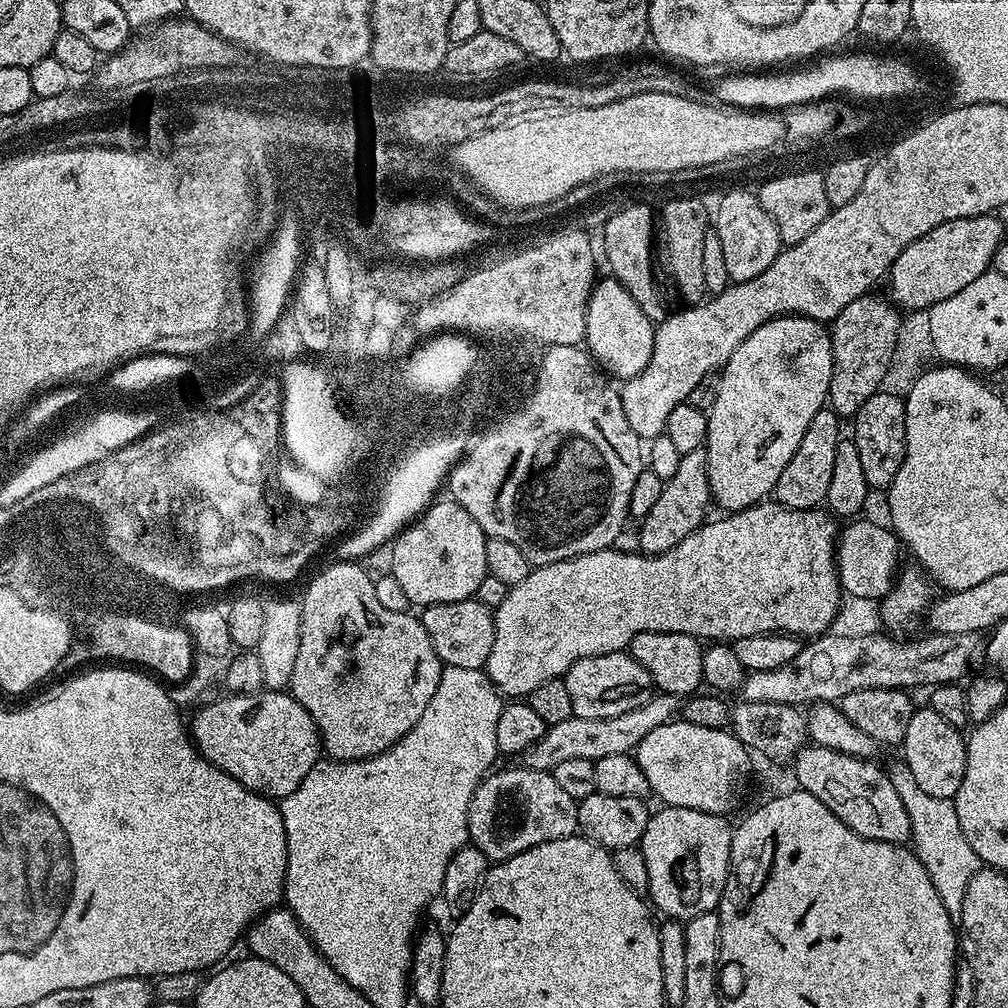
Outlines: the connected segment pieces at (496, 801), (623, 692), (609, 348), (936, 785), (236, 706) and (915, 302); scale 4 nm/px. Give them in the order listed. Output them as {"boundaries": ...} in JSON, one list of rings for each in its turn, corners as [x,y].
{"boundaries":[[[[523,766],[496,771],[489,771],[470,798],[468,839],[471,847],[482,850],[489,861],[499,862],[514,858],[514,854],[522,854],[522,850],[530,850],[542,842],[554,842],[558,838],[577,835],[578,802],[558,786],[552,772],[539,772]]],[[[627,651],[576,660],[562,679],[570,694],[572,714],[578,718],[614,718],[638,710],[654,695],[650,674]]],[[[615,278],[607,279],[597,279],[590,294],[584,335],[586,348],[592,359],[609,377],[620,382],[633,380],[650,363],[656,341],[654,321]]],[[[931,706],[923,707],[917,707],[910,718],[910,727],[906,729],[906,738],[902,745],[902,760],[908,765],[910,774],[914,774],[914,782],[918,782],[918,786],[922,786],[926,794],[951,800],[958,794],[958,786],[962,786],[968,746],[961,729],[950,726],[946,718],[934,714]]],[[[261,690],[240,695],[224,694],[221,700],[216,700],[213,704],[208,704],[205,708],[197,710],[196,717],[190,720],[190,735],[193,744],[200,751],[201,756],[205,756],[211,764],[218,766],[226,774],[230,774],[230,778],[242,782],[242,786],[246,786],[251,792],[257,792],[260,796],[267,796],[269,798],[283,798],[290,795],[294,790],[298,790],[298,782],[302,782],[302,778],[306,778],[306,774],[310,774],[310,770],[322,756],[320,731],[316,729],[316,723],[310,718],[306,706],[302,706],[302,702],[298,702],[284,690]]],[[[989,214],[987,216],[971,216],[970,218],[958,218],[950,222],[942,222],[942,226],[934,226],[922,238],[910,242],[902,254],[892,264],[890,269],[890,281],[892,280],[892,296],[901,309],[929,309],[953,294],[958,294],[965,286],[970,286],[974,278],[978,278],[983,272],[989,271],[992,259],[998,250],[998,246],[1005,243],[1004,228],[1000,225],[999,215]]]]}

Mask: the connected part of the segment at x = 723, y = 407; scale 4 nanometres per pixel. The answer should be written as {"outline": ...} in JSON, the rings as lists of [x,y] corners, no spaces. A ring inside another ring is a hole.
{"outline":[[[778,316],[767,320],[734,354],[720,372],[720,389],[714,406],[708,413],[708,477],[713,501],[724,507],[725,513],[740,512],[743,508],[761,503],[776,490],[786,462],[794,458],[806,426],[814,422],[814,414],[825,407],[832,377],[832,338],[829,329],[809,316]]]}

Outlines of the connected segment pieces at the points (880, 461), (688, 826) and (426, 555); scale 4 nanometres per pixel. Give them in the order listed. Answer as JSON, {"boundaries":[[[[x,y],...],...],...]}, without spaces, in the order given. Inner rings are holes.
{"boundaries":[[[[887,390],[875,392],[870,398],[866,398],[866,402],[862,402],[854,423],[856,429],[850,432],[850,438],[858,446],[858,459],[862,462],[869,489],[887,490],[906,458],[906,410],[903,399]]],[[[667,806],[660,810],[661,812],[653,811],[649,815],[646,830],[638,845],[642,850],[642,858],[646,858],[646,871],[650,874],[647,899],[651,907],[657,913],[660,911],[661,917],[681,922],[686,922],[698,914],[717,911],[732,867],[733,825],[728,825],[728,820],[723,815],[704,813],[702,810]]],[[[451,498],[437,499],[392,540],[393,564],[390,575],[398,578],[406,598],[410,598],[413,606],[471,600],[482,578],[488,575],[487,541],[488,537],[478,522],[466,514],[464,507]]]]}

